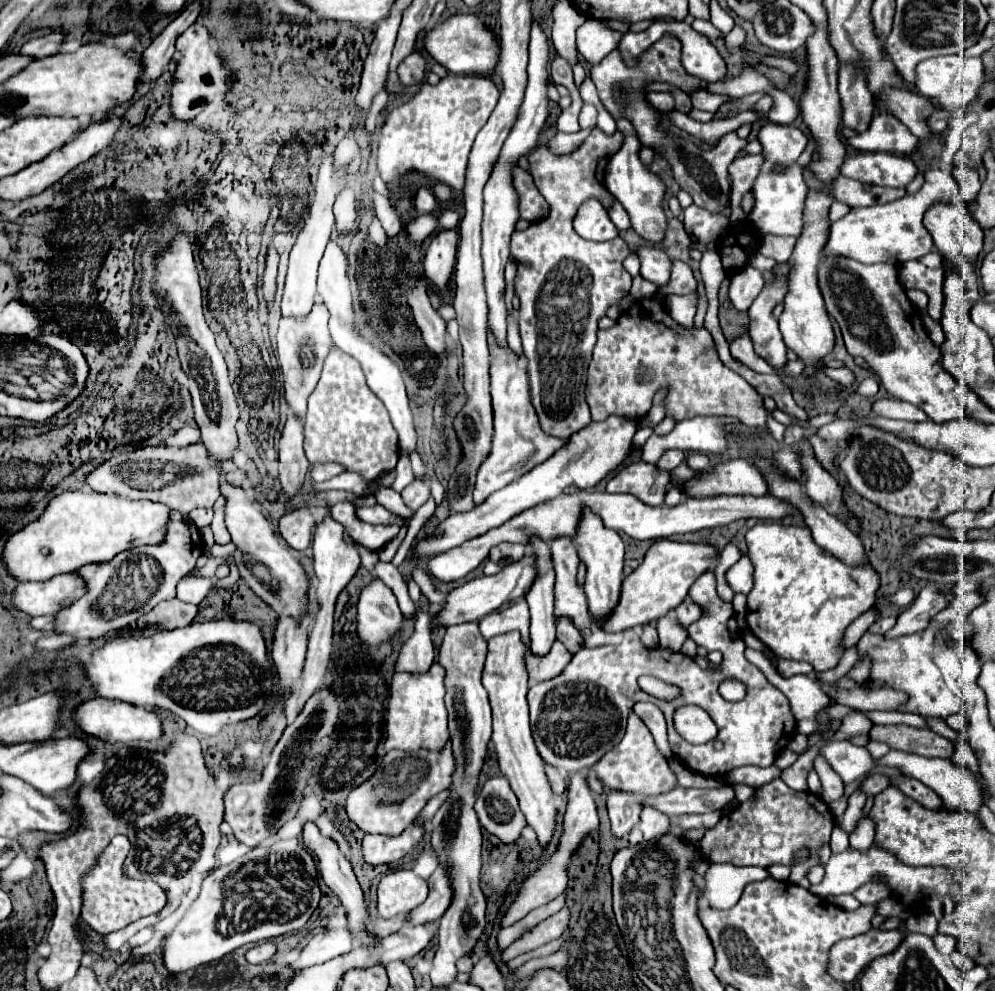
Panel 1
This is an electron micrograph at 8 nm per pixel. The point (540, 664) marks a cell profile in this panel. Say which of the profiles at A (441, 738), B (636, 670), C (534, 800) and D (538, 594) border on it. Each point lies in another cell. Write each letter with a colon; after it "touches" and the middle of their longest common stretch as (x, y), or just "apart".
A: apart
B: touches (556, 675)
C: touches (526, 667)
D: touches (542, 654)

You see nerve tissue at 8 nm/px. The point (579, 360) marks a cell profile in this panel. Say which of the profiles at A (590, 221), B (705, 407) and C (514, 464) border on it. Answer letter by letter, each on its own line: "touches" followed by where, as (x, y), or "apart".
A: touches (576, 215)
B: touches (586, 376)
C: touches (534, 407)

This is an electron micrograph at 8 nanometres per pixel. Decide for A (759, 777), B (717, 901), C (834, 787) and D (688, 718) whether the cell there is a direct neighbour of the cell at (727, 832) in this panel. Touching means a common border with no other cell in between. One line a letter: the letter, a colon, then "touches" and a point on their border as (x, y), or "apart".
A: touches (767, 782)
B: touches (738, 866)
C: touches (824, 800)
D: apart

